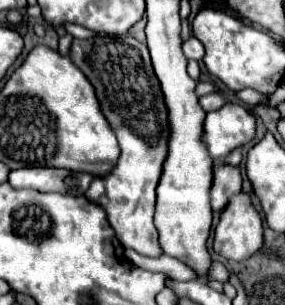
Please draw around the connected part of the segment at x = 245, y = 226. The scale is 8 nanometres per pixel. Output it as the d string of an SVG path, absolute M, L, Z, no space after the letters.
M239 192L229 198L213 230L213 252L227 260L245 260L263 246L263 222L251 196Z

